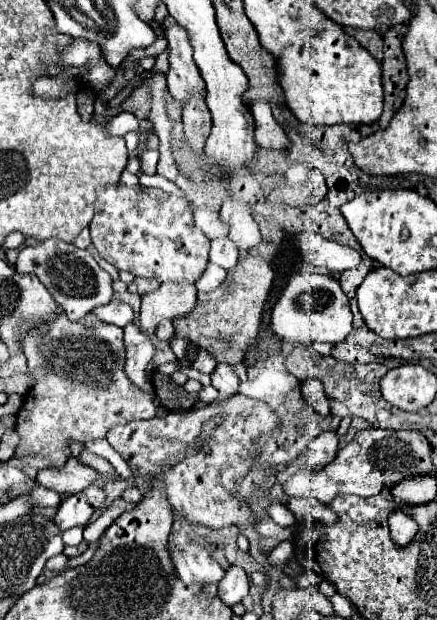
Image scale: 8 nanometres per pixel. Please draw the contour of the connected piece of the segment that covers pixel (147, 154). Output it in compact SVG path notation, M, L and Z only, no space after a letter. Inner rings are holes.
M144 151L140 157L140 171L146 175L156 173L156 163L158 163L158 151Z

